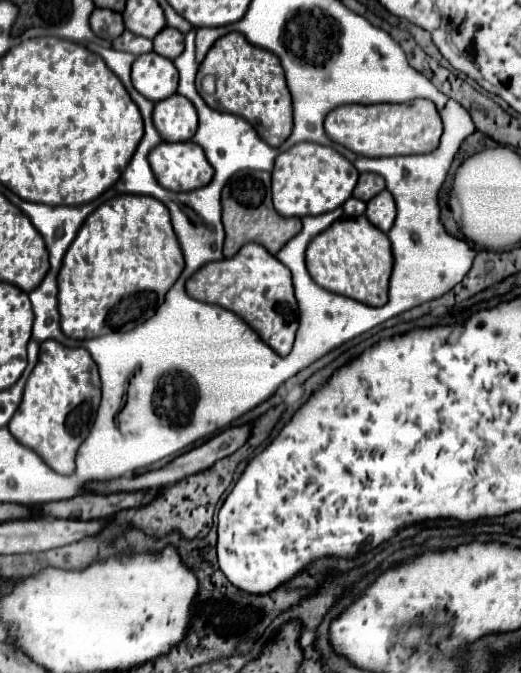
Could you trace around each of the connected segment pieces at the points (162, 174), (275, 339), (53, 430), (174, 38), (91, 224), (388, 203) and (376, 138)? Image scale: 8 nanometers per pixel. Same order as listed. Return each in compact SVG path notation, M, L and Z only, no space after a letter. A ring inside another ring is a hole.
M161 142L149 154L157 182L173 192L189 192L205 186L213 178L213 166L195 142Z
M245 244L233 258L205 264L187 280L185 290L199 302L217 304L241 316L277 354L287 356L291 352L299 320L291 272L261 244Z
M41 342L39 362L33 368L19 410L9 422L11 434L35 450L43 462L59 474L73 474L75 452L89 434L89 426L101 402L97 364L85 348L67 348L59 342Z
M165 26L155 38L153 38L153 50L169 60L177 58L183 52L183 34L175 28Z
M119 194L101 204L79 228L77 238L69 246L57 276L61 330L75 340L89 340L113 330L131 328L135 322L147 320L161 306L165 292L175 284L183 270L183 254L171 228L169 210L153 196Z
M383 190L381 194L377 194L375 198L371 198L367 202L367 212L365 216L383 232L389 232L389 228L393 226L393 220L395 220L395 202L393 202L393 196Z
M413 100L409 104L345 104L331 110L325 118L327 136L359 156L399 156L429 154L439 146L441 118L429 100Z

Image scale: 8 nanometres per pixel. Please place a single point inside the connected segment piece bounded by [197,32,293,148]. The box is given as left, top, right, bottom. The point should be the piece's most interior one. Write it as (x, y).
(250, 83)

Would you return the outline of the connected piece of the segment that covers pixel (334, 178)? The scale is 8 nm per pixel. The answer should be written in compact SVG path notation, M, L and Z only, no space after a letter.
M301 142L277 156L271 176L273 176L271 190L273 190L275 210L281 216L303 218L309 214L325 214L341 206L351 196L359 172L337 150L315 142Z

